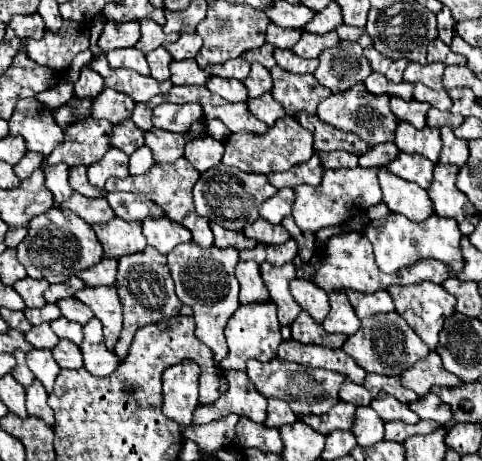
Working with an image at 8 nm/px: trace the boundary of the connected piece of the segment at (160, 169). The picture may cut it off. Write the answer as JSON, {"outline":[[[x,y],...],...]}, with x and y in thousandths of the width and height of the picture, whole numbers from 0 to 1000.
{"outline":[[[371,343],[355,356],[317,356],[313,369],[297,382],[263,382],[255,390],[247,386],[226,386],[218,399],[222,416],[280,416],[280,421],[301,421],[309,434],[317,434],[322,443],[330,443],[342,460],[346,473],[355,473],[359,482],[380,486],[384,495],[396,499],[400,508],[400,525],[409,525],[421,538],[442,534],[442,508],[434,495],[429,473],[413,473],[413,464],[405,464],[405,447],[400,447],[400,403],[413,386],[413,373],[388,351],[388,343]]]}

